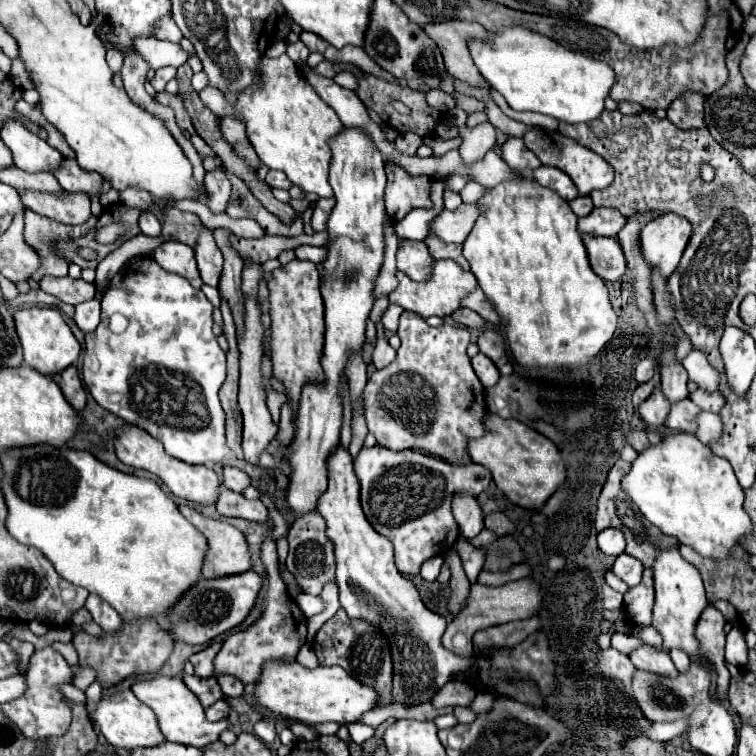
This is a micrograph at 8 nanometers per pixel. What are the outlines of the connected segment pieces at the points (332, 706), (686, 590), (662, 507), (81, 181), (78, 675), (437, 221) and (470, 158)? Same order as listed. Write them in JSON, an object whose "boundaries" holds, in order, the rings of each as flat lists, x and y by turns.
{"boundaries":[[[296,660,264,662,260,680,256,680,252,696,262,708,304,724,322,724,322,722,350,724,356,722,364,712,376,708,378,702,378,694,374,692,374,688,362,686,344,668,340,666,306,668]],[[674,544,664,552,660,552,654,560,652,570,654,570,654,588,656,588,652,626,662,634,664,648,682,648,694,660,702,658,694,638,696,620,700,618,702,610,708,606,700,572,680,556,680,544]],[[692,434,666,436,660,444,640,452,640,456,632,462,630,472,624,476,622,488,654,526,658,526,668,536,678,538,680,544,694,548,704,558,728,560,734,556,736,546,742,546,740,538,752,534,752,520,744,512,744,490,738,484,730,462,716,456]],[[64,158,60,162,60,168,54,168,52,174,60,182,60,186,68,192,86,192,88,196,100,192,102,176,96,172,84,172,84,168,76,164,76,158]],[[74,666,74,676,72,676,72,684,78,686,80,690,86,690,96,678,96,672,94,668,88,668,88,666]],[[460,204,456,210,442,210,430,224,430,232,434,232,444,242,462,244,470,234,476,218,480,216,480,206]],[[490,122,478,124,474,128,462,128,462,136,464,136,464,144,462,144,462,160,464,162,476,162,480,160,488,150,492,150,494,142,496,142,496,130]]]}

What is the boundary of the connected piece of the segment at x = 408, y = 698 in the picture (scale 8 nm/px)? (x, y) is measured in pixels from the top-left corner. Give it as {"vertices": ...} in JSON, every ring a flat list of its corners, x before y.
{"vertices":[[338,448,328,458,328,490,318,502,318,512,328,524,326,534,334,542,340,604,352,620,366,620,380,626,384,632,394,664,394,702,404,706,426,704,452,676,472,676,476,662,464,660,440,644,446,618,424,606,414,584,398,572,392,556,392,542,368,524,360,506,360,484,352,466,352,458,344,448]]}

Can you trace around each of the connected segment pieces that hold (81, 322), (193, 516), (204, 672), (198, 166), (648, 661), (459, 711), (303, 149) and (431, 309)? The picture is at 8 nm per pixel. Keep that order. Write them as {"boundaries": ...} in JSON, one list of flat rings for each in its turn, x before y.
{"boundaries":[[[88,300,78,306,74,306,74,322,82,332,92,332,98,322,100,322,100,302,98,300]],[[180,506,180,512,206,536,208,552,204,556,202,576,220,578,240,574,252,568,246,538,234,526,222,520,208,518,192,506]],[[222,640,210,644,208,648,204,648,202,652,190,656,190,662,194,664,194,674,200,676,200,678,210,678,214,676,214,658,216,658,216,652,220,652,222,648]],[[136,50,128,52,126,58,124,58,124,66,122,66,122,70,120,70,120,76,122,76,122,82,124,82,124,90,126,90,126,94,132,98,134,104,138,104,138,106,144,108,146,112,158,116,158,118,166,124,166,128,170,130,170,134,174,136,174,140,178,142,178,146,182,148,182,152,186,154,186,158,192,162,194,180,196,180,196,182,200,184,200,188,202,188,202,186,204,186,202,160,200,160,200,156,196,154,194,146,184,138,184,134,180,132,180,128,176,126,172,108,158,104,158,102,144,90,146,72,148,72,148,64,142,60,142,56,140,56]],[[642,644,638,646,632,654,630,654,630,660,636,668,640,670,648,670,648,672,658,672,658,674,676,674,676,668,674,668,674,662,672,658,664,652,664,650,656,650,648,644]],[[456,706,453,708,453,714,459,723,470,724,476,719,476,714,469,707]],[[282,54,276,60,262,58,260,62,264,86,250,86,246,88,238,102,236,110,224,100,224,94,220,90,206,86,200,92,200,100,216,114,240,114,242,120,246,120,248,138,268,168,282,170,288,180,296,186,300,186,304,192,314,192,320,198,332,198,332,188,328,184,328,168,332,160,330,152,330,140,344,128,324,100,316,94,316,90,308,84,304,76,300,76,296,64,288,58,288,54]],[[436,260,432,264,430,278,424,282,414,282,404,272,396,272,396,278,398,278,398,286,390,292,390,302,402,306,404,310,416,312,422,318,426,318,426,316,440,316,440,318,450,316,460,306,460,300,468,292,472,292,478,284,476,278,472,276,472,272,464,272,454,260]]]}

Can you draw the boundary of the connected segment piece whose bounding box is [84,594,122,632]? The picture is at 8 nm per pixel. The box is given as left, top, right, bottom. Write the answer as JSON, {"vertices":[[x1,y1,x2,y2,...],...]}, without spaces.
{"vertices":[[90,594,84,606,86,606,86,610,92,614,94,622,100,624,102,630,106,630,106,632,116,632,116,630,120,628,120,624,122,624,120,614,118,614,108,602,100,600,100,596]]}

